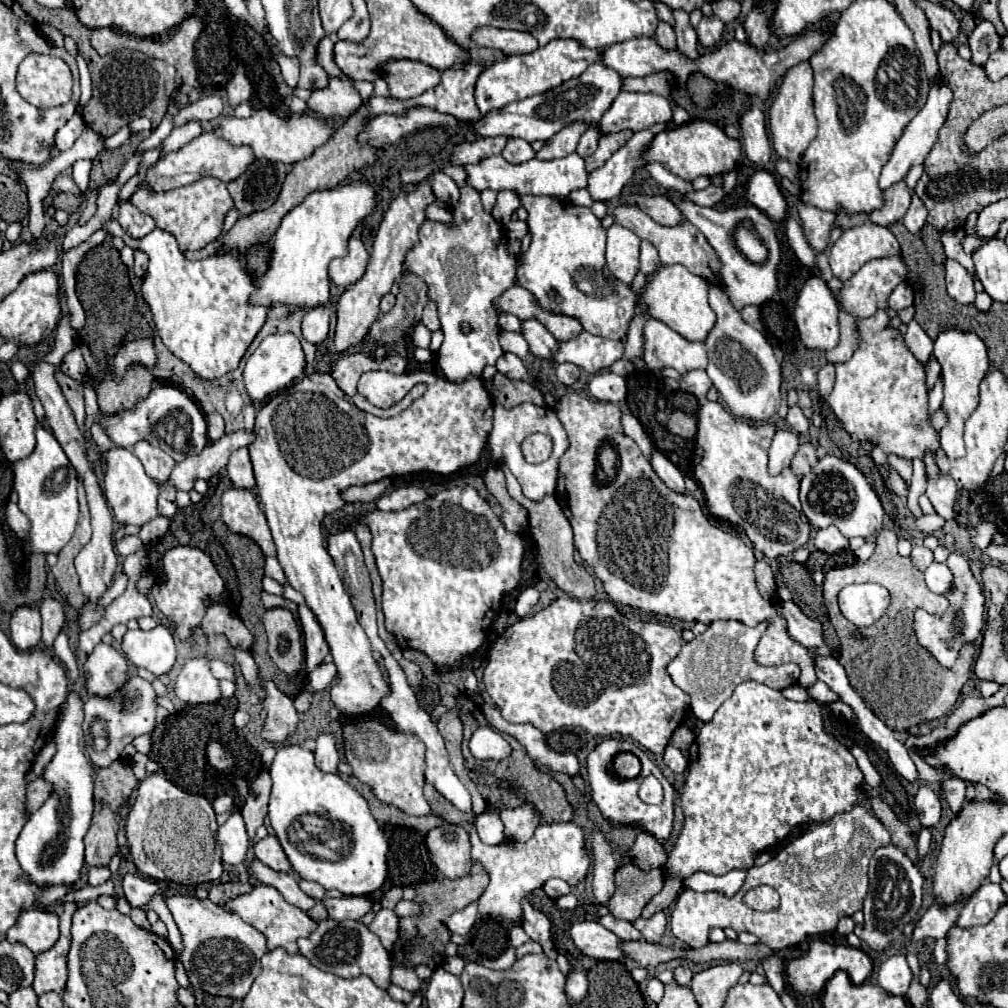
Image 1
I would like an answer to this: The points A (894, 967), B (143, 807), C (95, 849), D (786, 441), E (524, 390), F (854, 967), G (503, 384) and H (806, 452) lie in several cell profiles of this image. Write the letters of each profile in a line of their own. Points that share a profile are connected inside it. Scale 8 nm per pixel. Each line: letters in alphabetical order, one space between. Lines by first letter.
A
B
C
D
E G
F
H

